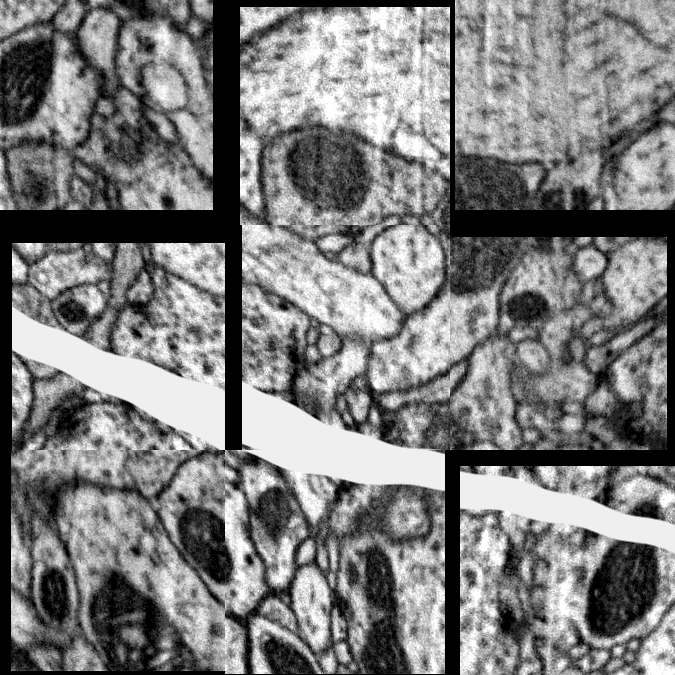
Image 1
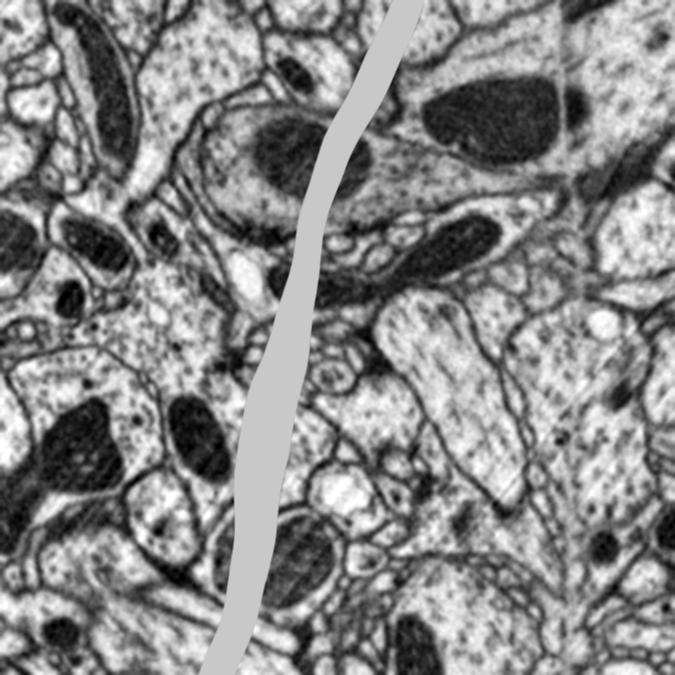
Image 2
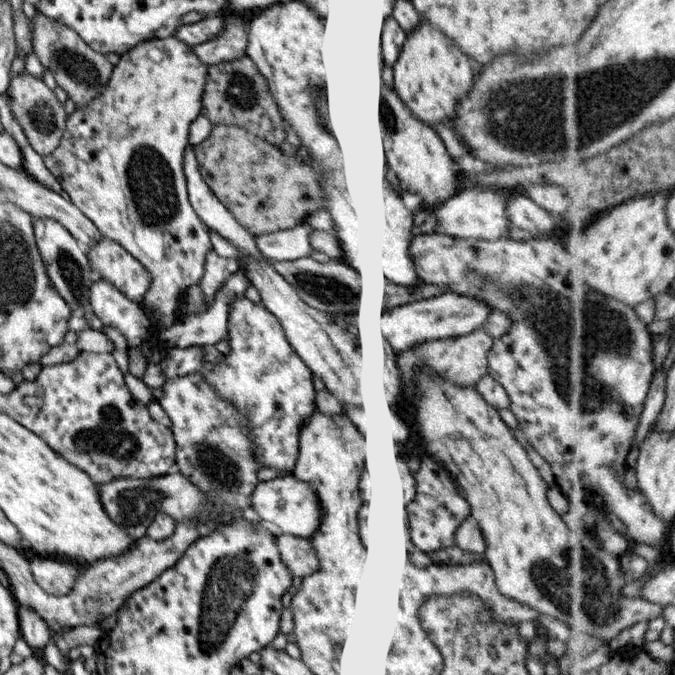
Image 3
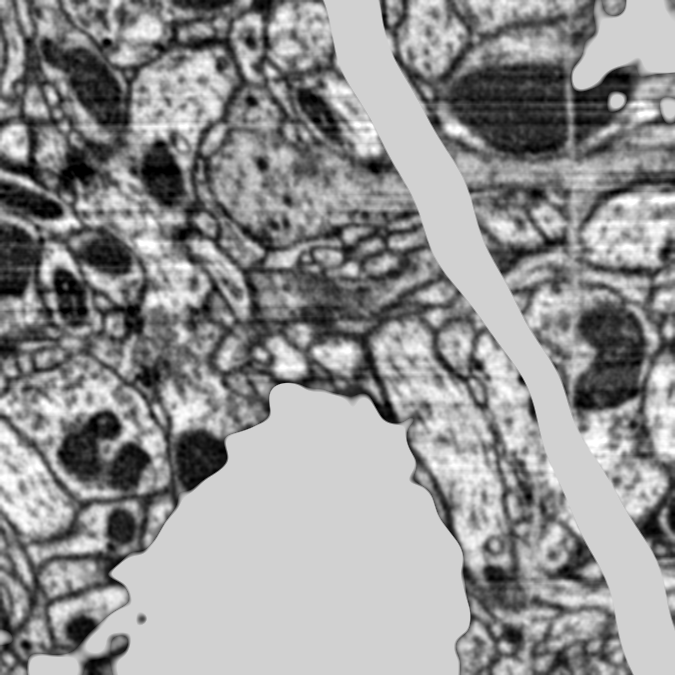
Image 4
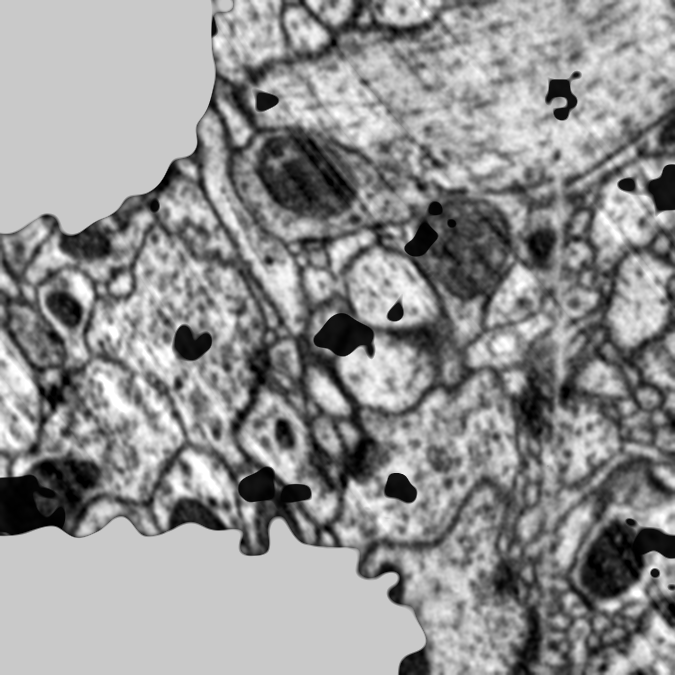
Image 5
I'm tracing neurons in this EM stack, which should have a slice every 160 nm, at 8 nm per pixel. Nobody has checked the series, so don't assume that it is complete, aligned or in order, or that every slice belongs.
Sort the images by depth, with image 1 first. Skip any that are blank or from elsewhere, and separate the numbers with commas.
1, 5, 2, 4, 3

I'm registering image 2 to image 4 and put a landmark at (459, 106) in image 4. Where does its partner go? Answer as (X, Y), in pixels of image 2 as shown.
(451, 116)

